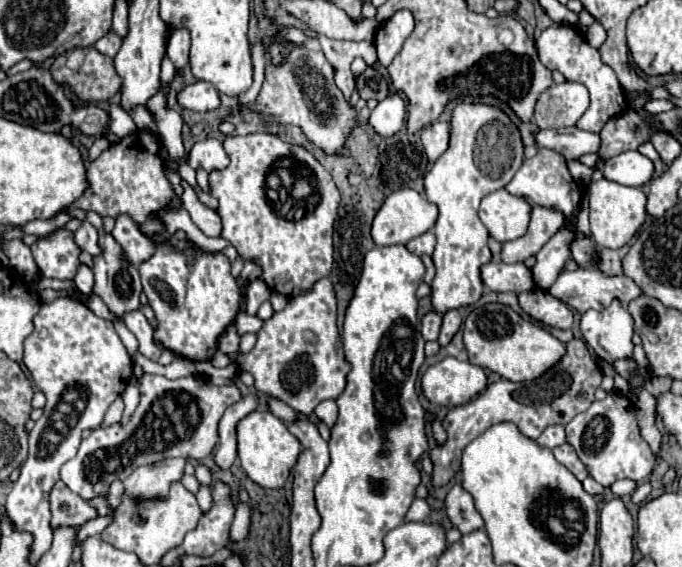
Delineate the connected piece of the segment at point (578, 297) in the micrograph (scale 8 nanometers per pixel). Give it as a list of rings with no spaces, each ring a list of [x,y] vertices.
[[[576,269],[576,271],[560,273],[558,281],[548,289],[548,293],[552,297],[560,299],[562,303],[566,303],[568,307],[584,313],[588,309],[604,309],[612,301],[612,297],[618,297],[626,305],[628,301],[638,297],[638,293],[642,293],[642,291],[626,275],[622,275],[622,277],[606,277],[600,269]]]

